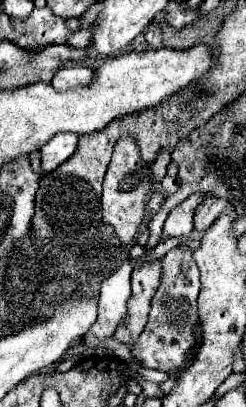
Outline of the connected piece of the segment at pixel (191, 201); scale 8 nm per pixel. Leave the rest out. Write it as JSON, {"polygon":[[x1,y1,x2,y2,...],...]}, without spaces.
{"polygon":[[195,192,191,196,187,196,181,204,177,204,167,220,165,220,165,226,163,226,163,234,165,236,183,236,183,234,189,234,193,230,193,216,195,216,195,210,199,206,199,202,203,198,207,198,209,194,205,192]]}

